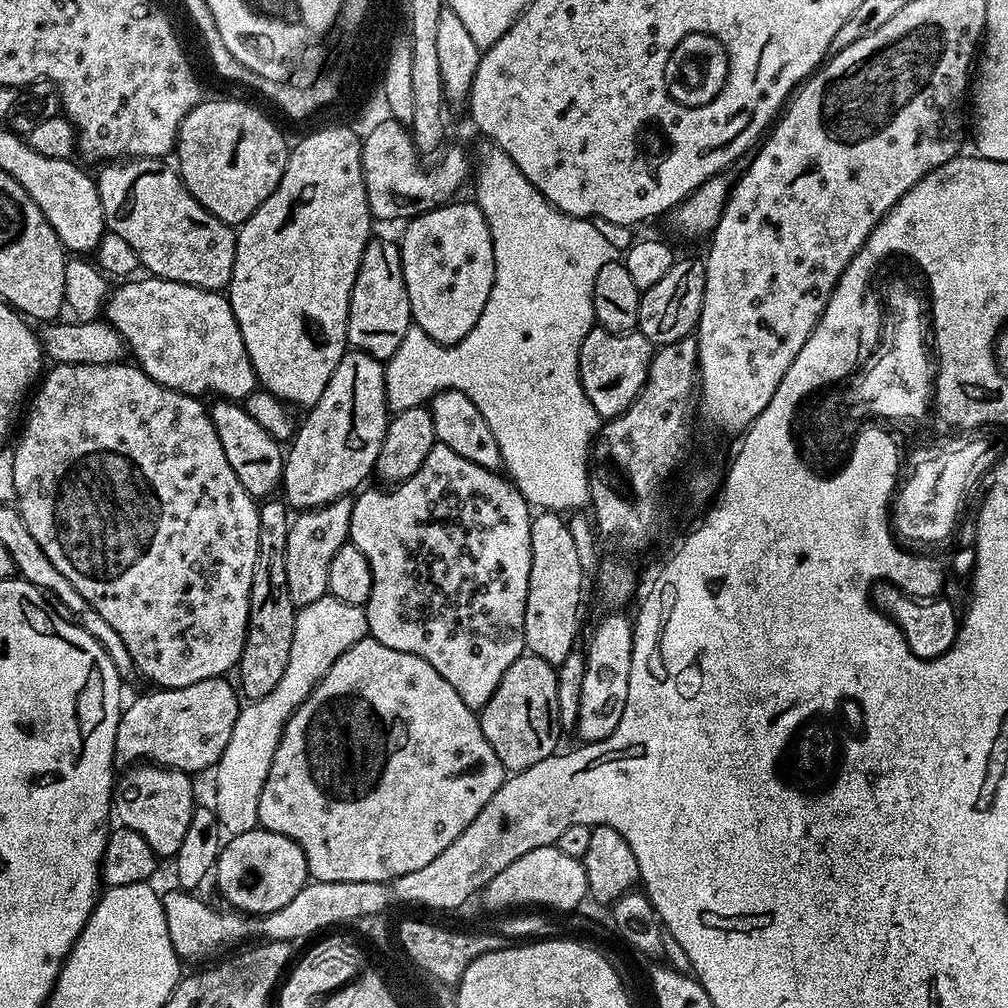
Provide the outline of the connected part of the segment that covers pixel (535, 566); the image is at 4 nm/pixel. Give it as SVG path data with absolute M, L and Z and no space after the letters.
M540 510L532 517L532 525L530 526L530 582L526 590L526 614L524 615L524 646L531 655L542 658L546 662L550 662L554 666L559 666L562 662L566 662L566 658L577 647L576 635L580 632L580 595L584 592L584 576L586 569L578 562L577 547L574 546L573 535L568 529L568 520L561 513Z

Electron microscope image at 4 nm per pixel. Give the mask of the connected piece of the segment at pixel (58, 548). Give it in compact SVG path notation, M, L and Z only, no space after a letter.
M132 362L118 364L52 364L49 369L49 372L47 369L43 373L42 379L35 389L35 392L37 390L36 397L34 397L35 392L31 397L31 400L33 399L32 405L28 408L28 417L24 420L24 429L20 432L20 441L14 444L15 503L26 522L26 527L30 529L30 534L34 534L38 546L42 546L42 550L46 550L46 558L50 558L50 562L54 562L54 566L58 566L58 570L62 570L62 574L66 574L66 578L70 578L70 586L74 586L74 590L78 590L78 594L82 594L82 598L86 598L86 602L90 602L90 606L94 606L94 610L98 610L98 614L102 614L102 618L106 618L106 622L110 622L110 626L114 626L114 630L118 630L118 638L122 638L122 642L126 642L126 650L130 650L130 658L135 671L137 673L141 672L146 679L153 680L156 683L153 685L157 689L194 686L194 682L202 682L206 678L228 674L231 668L233 671L239 665L242 646L248 633L250 586L254 582L254 558L258 558L258 514L260 509L254 497L244 489L242 482L238 482L234 470L230 470L230 462L226 462L226 453L222 451L222 442L218 442L218 434L212 425L209 409L207 407L203 408L200 405L203 403L195 396L188 396L184 392L176 392L173 388L167 388L158 382L154 382L154 378L147 376L141 368Z

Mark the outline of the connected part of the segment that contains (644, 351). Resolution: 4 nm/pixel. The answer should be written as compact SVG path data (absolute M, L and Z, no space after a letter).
M593 326L580 347L580 381L590 406L598 410L601 418L621 416L638 398L650 370L654 345L639 330L631 332L608 332Z

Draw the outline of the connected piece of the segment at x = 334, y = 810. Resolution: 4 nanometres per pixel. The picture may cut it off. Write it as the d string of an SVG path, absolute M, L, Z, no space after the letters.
M365 638L338 657L306 702L300 704L288 719L271 762L270 773L259 795L257 823L271 832L285 833L293 840L299 840L306 854L309 877L313 881L382 884L394 881L402 874L422 870L422 866L434 862L434 858L438 858L438 854L442 854L442 850L446 850L446 846L450 846L450 842L454 842L454 838L458 838L458 834L462 834L462 830L474 822L482 806L494 798L505 779L506 769L502 762L498 762L498 754L494 754L490 742L486 742L479 715L466 706L466 702L462 702L458 690L454 690L454 686L450 686L450 682L446 682L446 678L442 678L442 674L438 674L430 662L402 650L390 650L390 646L382 646L382 642Z

